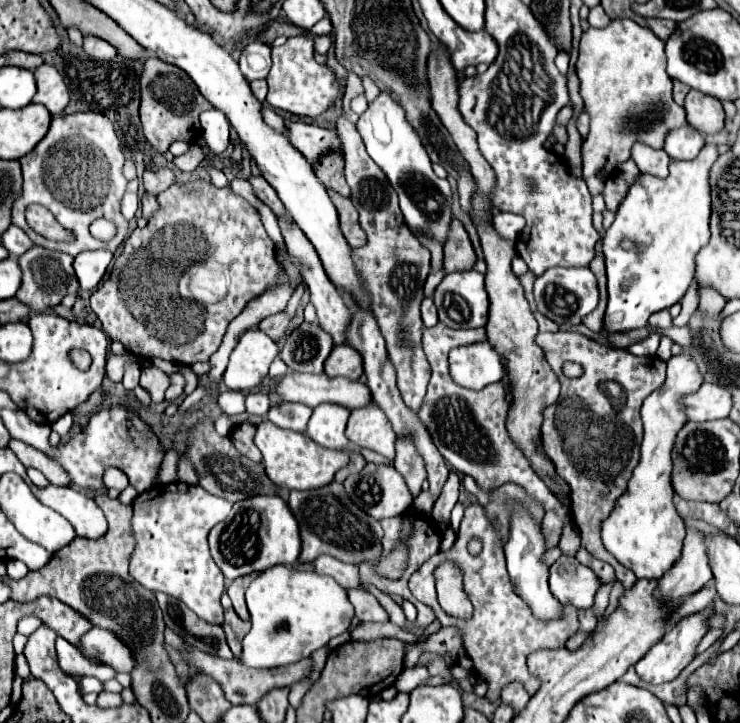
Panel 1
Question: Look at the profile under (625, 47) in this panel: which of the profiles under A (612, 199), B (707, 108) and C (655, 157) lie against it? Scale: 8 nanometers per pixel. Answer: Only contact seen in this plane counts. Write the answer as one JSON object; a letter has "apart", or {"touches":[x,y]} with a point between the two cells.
{"A":{"touches":[604,181]},"B":{"touches":[685,114]},"C":{"touches":[645,145]}}

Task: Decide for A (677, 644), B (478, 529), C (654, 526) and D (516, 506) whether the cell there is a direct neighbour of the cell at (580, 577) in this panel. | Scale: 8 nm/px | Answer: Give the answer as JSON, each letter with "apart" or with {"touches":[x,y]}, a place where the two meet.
{"A":"apart","B":{"touches":[571,605]},"C":"apart","D":{"touches":[549,587]}}

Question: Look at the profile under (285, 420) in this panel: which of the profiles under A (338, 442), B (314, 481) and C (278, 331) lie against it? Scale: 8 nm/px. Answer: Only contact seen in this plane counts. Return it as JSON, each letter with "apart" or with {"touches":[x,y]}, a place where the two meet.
{"A":{"touches":[308,421]},"B":{"touches":[284,428]},"C":"apart"}

